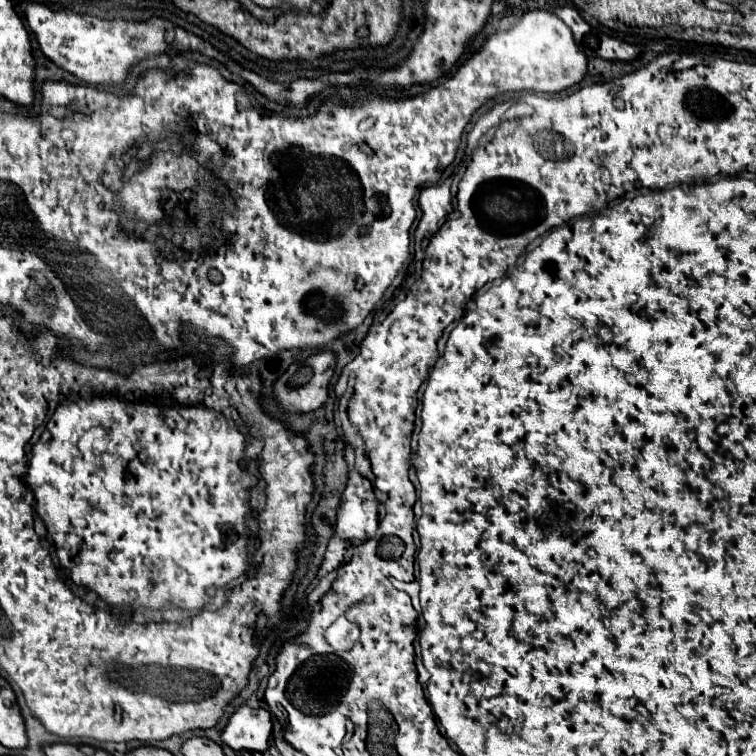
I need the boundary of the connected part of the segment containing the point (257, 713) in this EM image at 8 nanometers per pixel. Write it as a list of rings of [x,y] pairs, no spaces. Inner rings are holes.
[[[241,705],[229,717],[221,739],[235,751],[265,751],[271,727],[271,713],[267,709],[253,709],[249,705]]]

